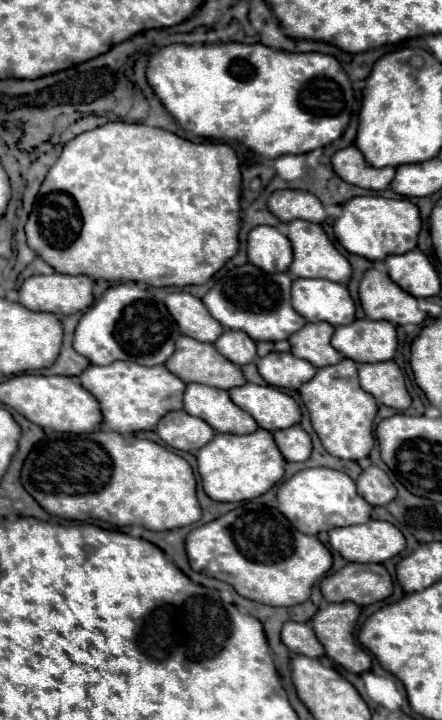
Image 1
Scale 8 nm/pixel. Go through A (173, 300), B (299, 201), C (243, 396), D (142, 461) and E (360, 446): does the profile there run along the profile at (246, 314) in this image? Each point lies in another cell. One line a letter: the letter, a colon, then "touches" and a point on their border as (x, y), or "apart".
A: touches (211, 314)
B: apart
C: apart
D: apart
E: apart

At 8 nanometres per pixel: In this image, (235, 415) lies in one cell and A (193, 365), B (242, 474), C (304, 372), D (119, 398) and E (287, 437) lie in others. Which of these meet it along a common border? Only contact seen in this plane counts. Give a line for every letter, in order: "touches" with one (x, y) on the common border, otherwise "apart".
A: touches (208, 385)
B: touches (237, 433)
C: apart
D: touches (183, 396)
E: apart

